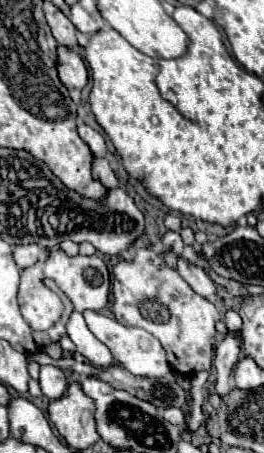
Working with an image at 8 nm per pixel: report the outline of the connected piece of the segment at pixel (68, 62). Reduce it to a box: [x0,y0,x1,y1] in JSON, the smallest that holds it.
[57,46,89,90]

